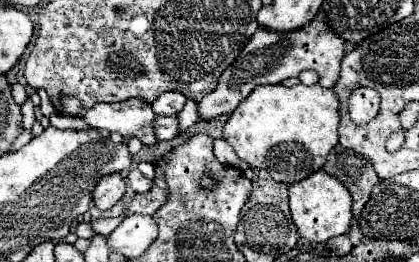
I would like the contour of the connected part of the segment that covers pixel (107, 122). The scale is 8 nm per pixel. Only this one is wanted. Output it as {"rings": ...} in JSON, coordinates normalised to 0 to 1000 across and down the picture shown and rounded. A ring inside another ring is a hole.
{"rings":[[[150,370],[146,393],[150,393],[150,408],[155,408],[155,424],[165,439],[198,447],[227,492],[251,492],[260,508],[279,508],[298,538],[308,538],[313,523],[327,523],[341,546],[346,569],[375,553],[375,515],[370,515],[370,454],[375,454],[375,431],[365,424],[360,393],[346,393],[337,378],[308,378],[308,385],[289,385],[289,393],[232,393],[212,424],[198,424],[193,401],[189,401],[189,385],[179,370]]]}

